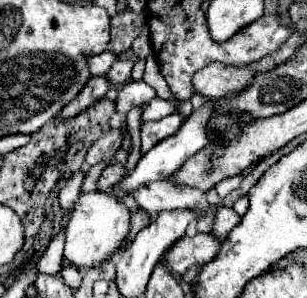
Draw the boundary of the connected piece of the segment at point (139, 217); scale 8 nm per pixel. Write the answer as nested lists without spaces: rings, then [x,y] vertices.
[[[131,210],[131,218],[133,218],[133,222],[131,222],[131,238],[129,238],[129,242],[135,238],[135,234],[137,234],[141,228],[145,228],[145,226],[151,222],[149,214],[147,214],[147,212],[141,212],[141,210]]]

